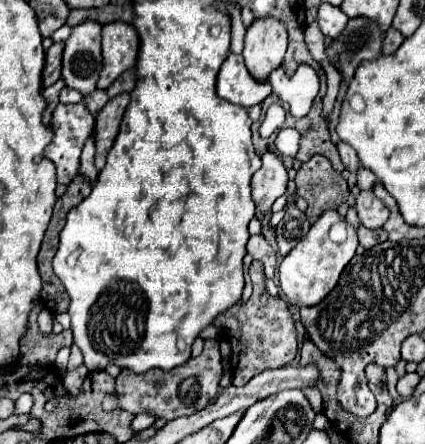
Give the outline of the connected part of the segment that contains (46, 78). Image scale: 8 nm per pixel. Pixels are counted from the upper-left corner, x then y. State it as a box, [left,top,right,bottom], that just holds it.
[41,43,63,87]

